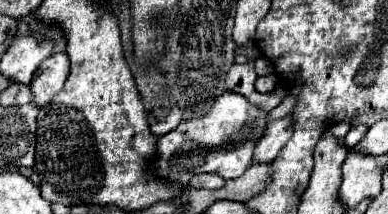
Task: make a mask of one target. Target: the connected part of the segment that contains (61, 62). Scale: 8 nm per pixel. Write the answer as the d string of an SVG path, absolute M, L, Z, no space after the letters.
M55 53L47 57L39 65L39 75L35 71L33 81L29 85L33 93L33 103L37 107L47 105L55 97L55 93L61 91L67 75L69 75L69 59L65 53Z

